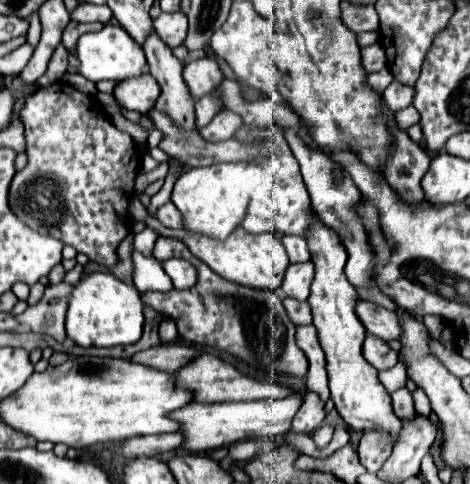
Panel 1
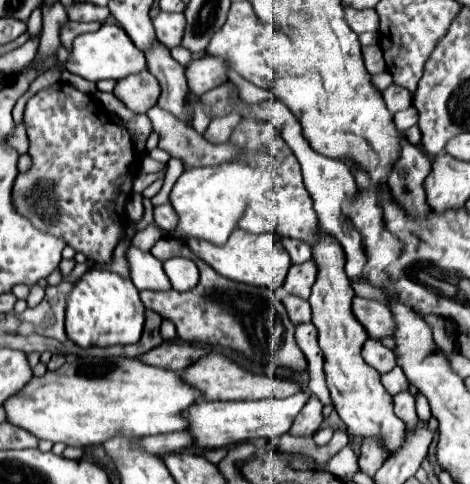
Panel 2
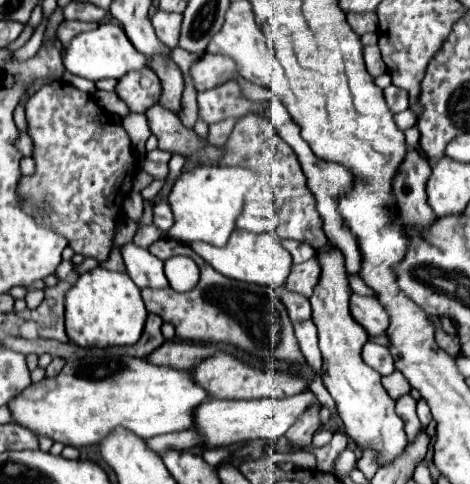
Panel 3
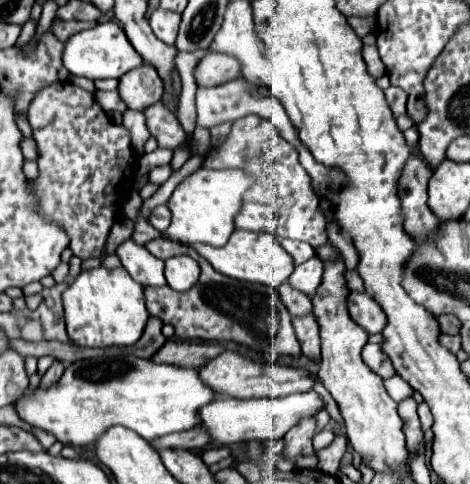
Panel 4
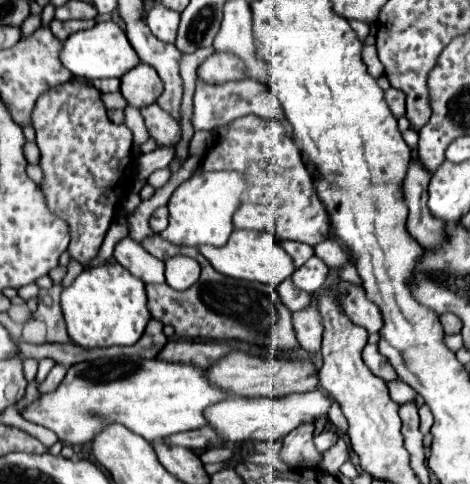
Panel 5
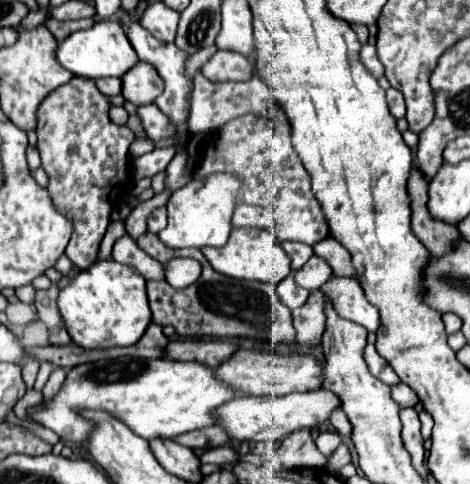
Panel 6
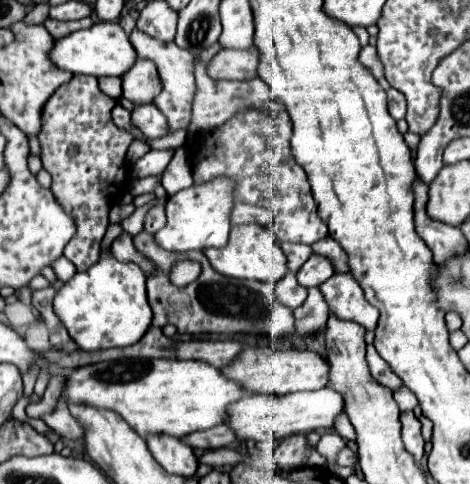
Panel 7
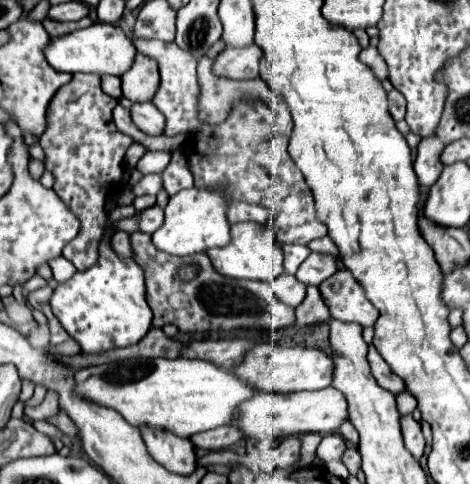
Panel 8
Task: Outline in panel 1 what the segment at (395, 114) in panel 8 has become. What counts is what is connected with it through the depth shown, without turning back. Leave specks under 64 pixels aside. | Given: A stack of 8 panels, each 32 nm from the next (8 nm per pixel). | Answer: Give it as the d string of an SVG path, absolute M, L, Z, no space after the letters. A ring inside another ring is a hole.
M392 80L388 84L388 88L382 92L382 98L384 102L388 104L388 108L392 112L398 112L402 108L408 108L414 100L414 88L408 86L408 84L402 84L398 80Z

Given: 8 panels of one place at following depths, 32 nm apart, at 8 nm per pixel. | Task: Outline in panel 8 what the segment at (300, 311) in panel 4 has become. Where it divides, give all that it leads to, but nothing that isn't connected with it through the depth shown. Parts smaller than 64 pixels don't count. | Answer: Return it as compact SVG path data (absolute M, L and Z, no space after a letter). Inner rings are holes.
M284 274L284 276L276 278L276 280L272 280L270 286L272 286L276 298L280 302L292 306L292 308L296 308L304 300L304 296L306 296L304 284L300 284L296 280L296 276L292 276L292 274Z

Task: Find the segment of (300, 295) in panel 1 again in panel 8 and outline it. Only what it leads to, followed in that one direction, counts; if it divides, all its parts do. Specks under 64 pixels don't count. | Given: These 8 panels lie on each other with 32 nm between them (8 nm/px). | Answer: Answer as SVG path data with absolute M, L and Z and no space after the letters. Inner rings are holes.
M312 252L308 256L308 260L298 268L296 278L304 284L304 286L318 286L322 284L326 278L330 278L336 272L336 258L328 256L328 254L318 254Z

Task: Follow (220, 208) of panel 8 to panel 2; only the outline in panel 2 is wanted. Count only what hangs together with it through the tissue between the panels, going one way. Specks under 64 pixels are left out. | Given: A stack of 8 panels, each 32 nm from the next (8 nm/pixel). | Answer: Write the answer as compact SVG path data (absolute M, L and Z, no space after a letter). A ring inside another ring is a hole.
M224 162L218 166L206 168L188 168L182 172L178 182L172 188L170 204L180 216L180 224L174 230L176 238L204 238L214 244L224 244L232 230L238 226L246 210L246 200L250 190L260 178L258 168L250 168L240 162Z

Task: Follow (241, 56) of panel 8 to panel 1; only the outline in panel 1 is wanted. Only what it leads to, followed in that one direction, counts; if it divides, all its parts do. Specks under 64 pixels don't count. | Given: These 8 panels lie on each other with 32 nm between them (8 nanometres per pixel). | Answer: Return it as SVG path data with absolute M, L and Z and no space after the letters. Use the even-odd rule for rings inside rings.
M200 58L200 60L194 60L194 62L188 62L184 66L184 82L190 90L190 96L194 100L210 94L212 90L216 90L222 82L222 72L220 72L220 66L212 60L212 58Z

